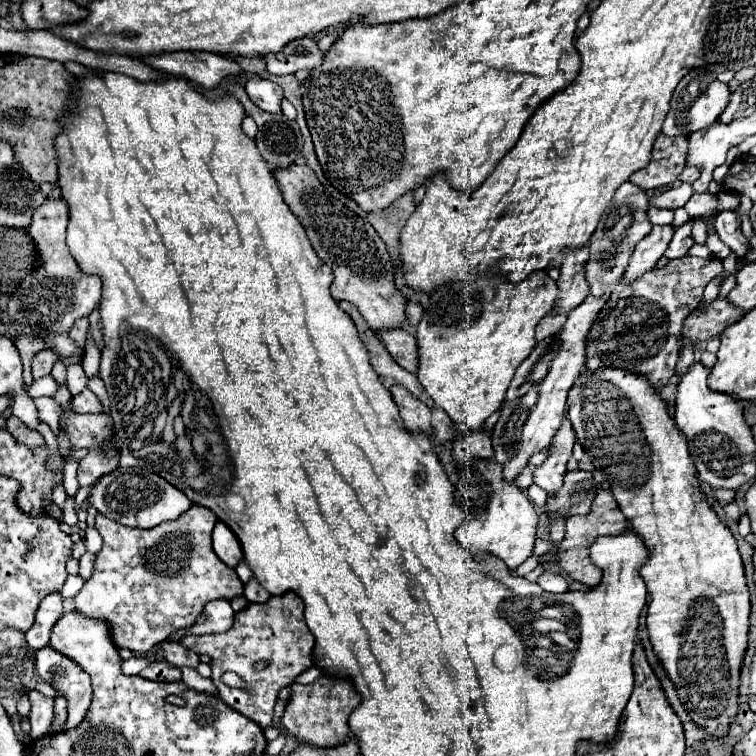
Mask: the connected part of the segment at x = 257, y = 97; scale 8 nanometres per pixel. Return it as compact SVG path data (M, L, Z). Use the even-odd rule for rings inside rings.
M252 77L246 83L246 93L254 101L254 105L258 105L262 111L268 113L280 111L280 101L284 99L284 93L278 83L262 77Z

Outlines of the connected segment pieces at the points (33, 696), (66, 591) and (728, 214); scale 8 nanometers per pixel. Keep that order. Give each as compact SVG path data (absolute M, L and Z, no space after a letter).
M30 691L30 701L32 701L32 711L28 715L30 719L30 725L32 725L32 731L30 731L30 737L32 739L40 739L44 735L50 733L50 725L52 725L52 719L54 719L54 699L38 693L38 691Z
M70 575L68 579L66 579L66 583L64 583L64 587L60 589L60 595L64 597L64 599L68 599L68 597L74 597L80 589L82 589L82 585L84 585L84 581L82 581L82 577L74 577L74 575Z
M722 211L722 213L714 219L714 225L716 225L718 237L720 237L738 257L746 257L746 253L752 249L752 245L750 245L750 241L744 237L736 213L734 213L734 211Z

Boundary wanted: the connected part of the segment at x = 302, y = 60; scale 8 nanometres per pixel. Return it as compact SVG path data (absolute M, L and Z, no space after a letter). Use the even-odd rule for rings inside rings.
M302 37L288 43L280 53L268 53L266 69L272 75L296 73L298 69L314 69L322 63L324 53L318 49L318 43L312 37Z

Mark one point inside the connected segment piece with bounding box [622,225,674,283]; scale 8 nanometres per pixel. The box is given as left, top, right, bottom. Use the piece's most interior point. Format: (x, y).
(648, 252)

